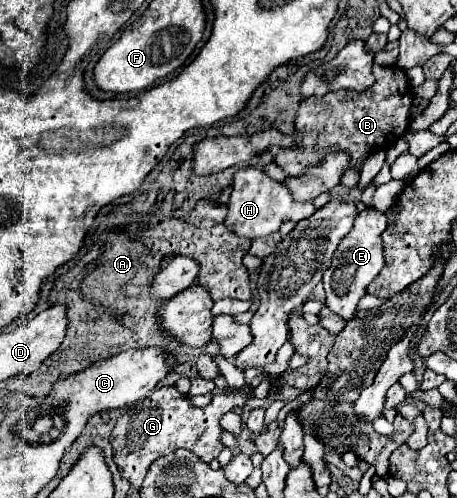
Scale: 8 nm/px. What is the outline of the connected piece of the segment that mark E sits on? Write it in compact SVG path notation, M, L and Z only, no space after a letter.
M366 207L362 213L358 213L352 233L348 233L342 239L342 245L338 245L330 269L324 277L324 291L326 291L326 307L330 307L334 313L338 313L344 319L354 317L356 305L362 295L366 295L366 285L380 273L384 261L382 261L382 231L386 229L386 217L384 213L376 211L374 207Z

